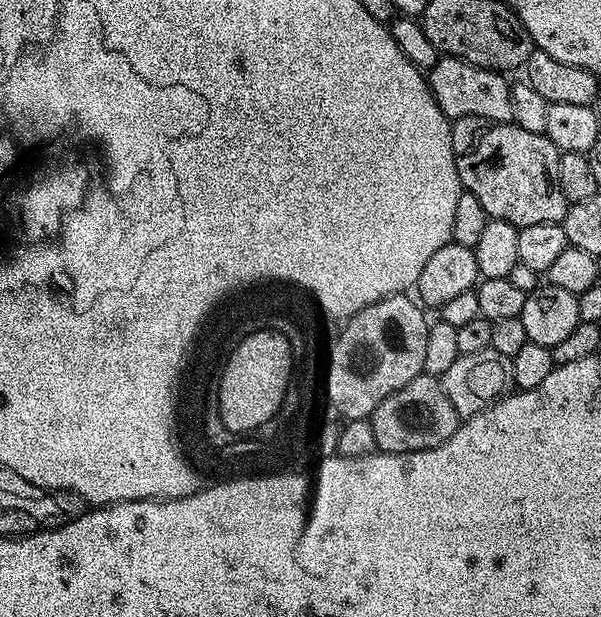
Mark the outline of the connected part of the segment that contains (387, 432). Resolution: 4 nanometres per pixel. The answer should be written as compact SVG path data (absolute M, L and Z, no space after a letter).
M421 375L410 379L406 387L386 395L372 412L376 447L382 453L413 453L426 451L446 443L460 426L461 417L454 411L454 403L446 399L443 384L437 378Z

